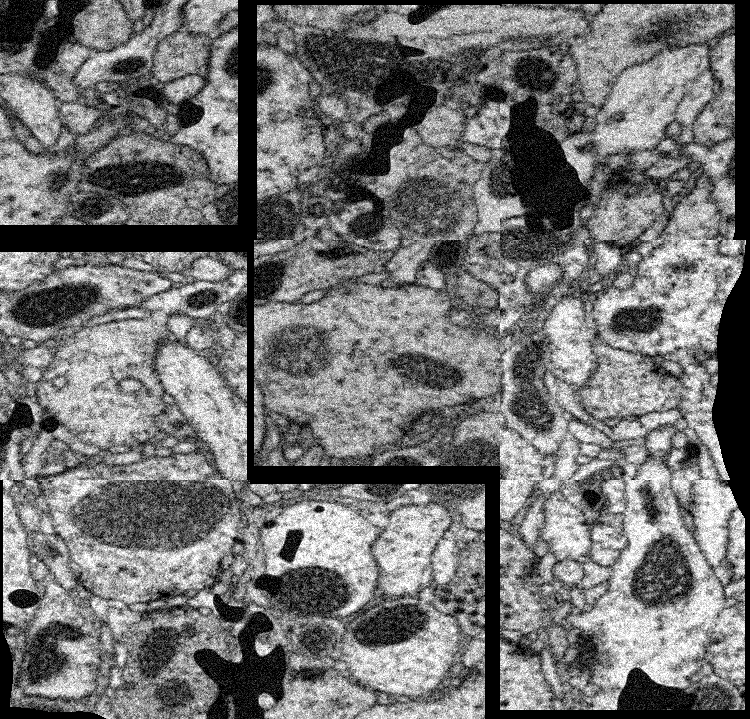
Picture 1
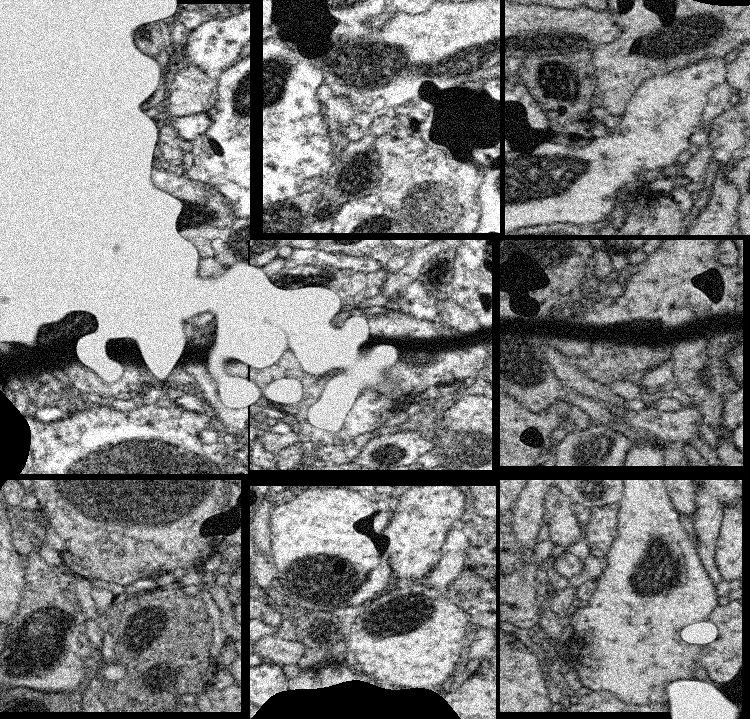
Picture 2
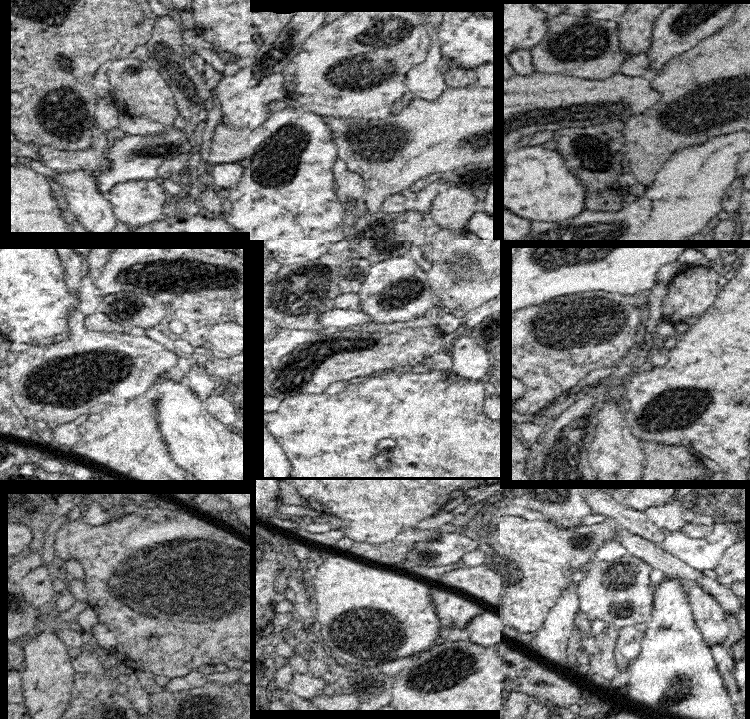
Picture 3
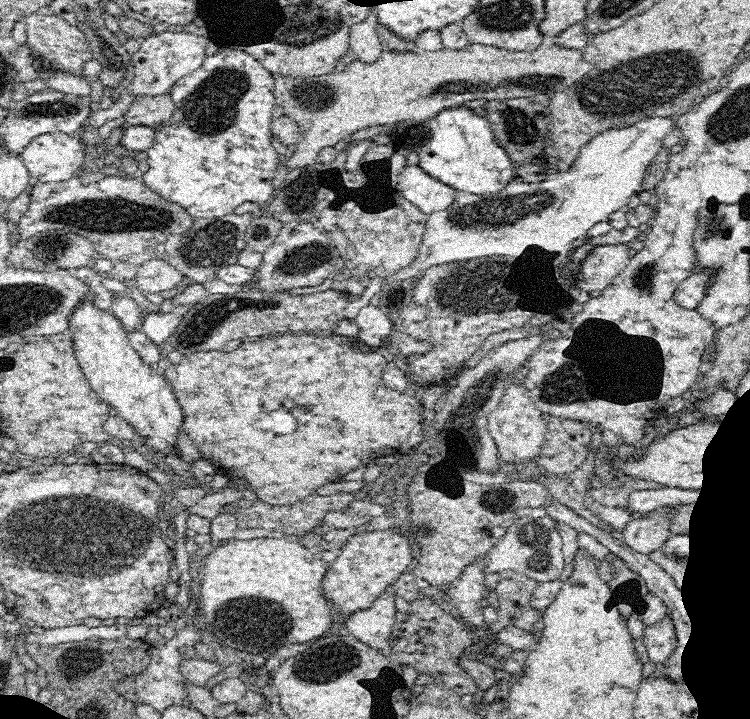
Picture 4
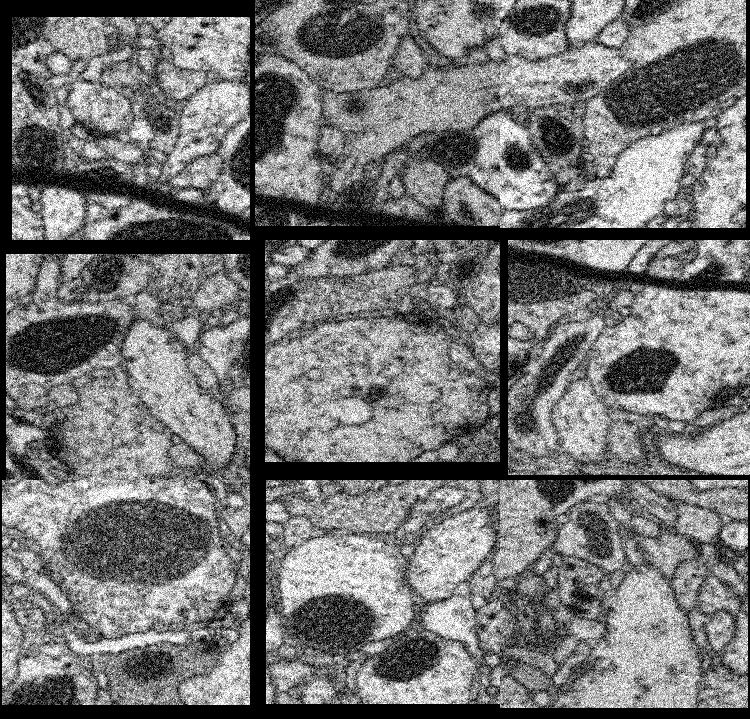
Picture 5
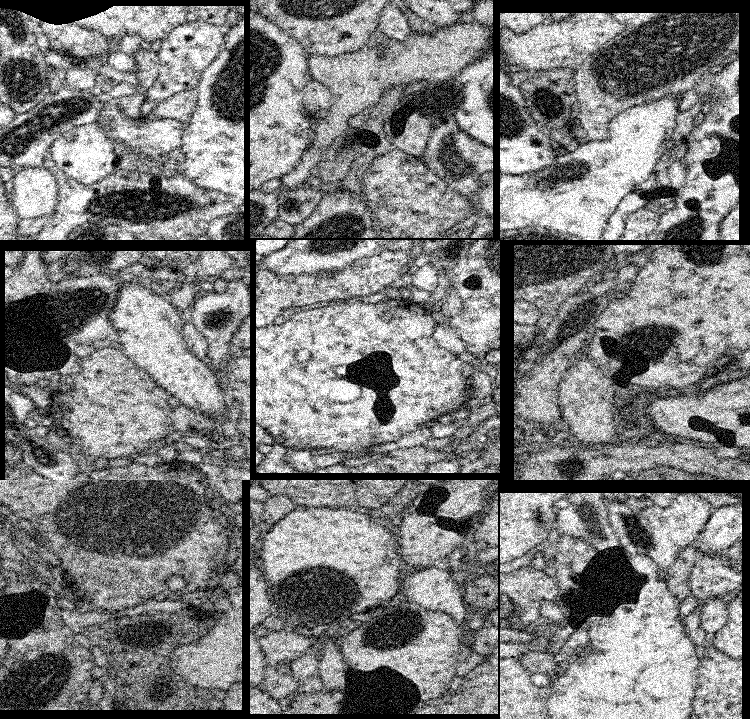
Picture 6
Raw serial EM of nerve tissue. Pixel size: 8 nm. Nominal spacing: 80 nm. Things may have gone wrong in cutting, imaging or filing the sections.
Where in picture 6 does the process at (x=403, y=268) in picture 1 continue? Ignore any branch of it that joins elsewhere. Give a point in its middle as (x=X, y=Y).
(x=576, y=196)

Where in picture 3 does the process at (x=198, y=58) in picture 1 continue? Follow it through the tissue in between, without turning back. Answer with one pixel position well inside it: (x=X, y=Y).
(x=227, y=146)

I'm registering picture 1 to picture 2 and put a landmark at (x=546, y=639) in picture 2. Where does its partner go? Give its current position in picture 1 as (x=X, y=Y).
(x=550, y=645)

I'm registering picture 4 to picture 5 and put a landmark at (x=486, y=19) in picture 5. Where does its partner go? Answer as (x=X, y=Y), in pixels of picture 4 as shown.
(x=444, y=15)

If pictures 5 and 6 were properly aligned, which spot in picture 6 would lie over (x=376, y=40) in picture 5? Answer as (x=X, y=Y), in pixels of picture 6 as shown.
(x=359, y=0)

